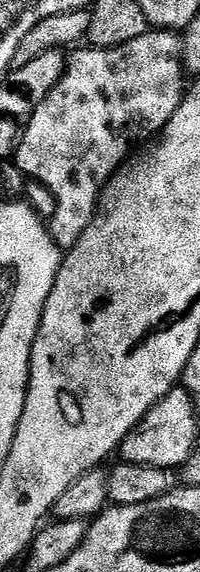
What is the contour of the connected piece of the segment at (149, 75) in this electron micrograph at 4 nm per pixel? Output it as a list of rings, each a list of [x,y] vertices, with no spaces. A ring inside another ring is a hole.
[[[147,29],[136,41],[128,41],[128,45],[112,49],[87,46],[85,50],[69,56],[61,79],[29,116],[30,124],[21,132],[16,152],[16,164],[23,174],[36,176],[37,182],[54,196],[54,213],[48,226],[50,236],[63,249],[76,245],[98,210],[98,198],[106,182],[135,154],[139,145],[153,140],[168,125],[184,94],[182,41],[175,32]],[[42,162],[50,168],[42,167],[38,171],[38,163]]]

